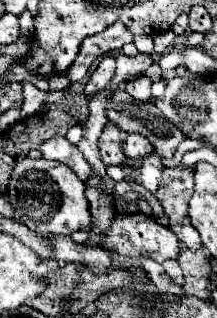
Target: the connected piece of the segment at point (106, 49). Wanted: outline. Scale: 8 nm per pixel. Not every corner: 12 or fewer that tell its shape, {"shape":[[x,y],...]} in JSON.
{"shape":[[122,23],[90,35],[80,45],[66,77],[82,81],[94,59],[132,43]]}

